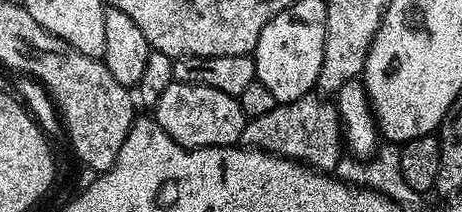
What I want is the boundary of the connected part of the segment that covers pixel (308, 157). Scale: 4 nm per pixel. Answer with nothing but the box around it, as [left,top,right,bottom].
[241,93,343,172]

